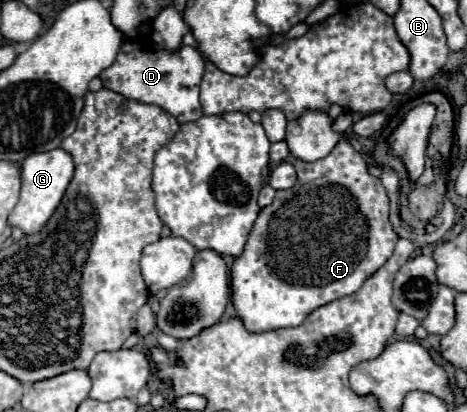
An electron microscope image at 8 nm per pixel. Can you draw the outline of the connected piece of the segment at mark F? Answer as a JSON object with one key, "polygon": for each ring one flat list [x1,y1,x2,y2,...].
{"polygon":[[342,138,326,158,316,162,296,160,294,168,298,182,288,190,278,190,274,202,260,210,244,252,234,258,230,268,232,304,248,332,298,326,312,310,354,294,392,256,398,242,398,234,388,218,388,194,382,182,368,172,366,160,348,140]]}

